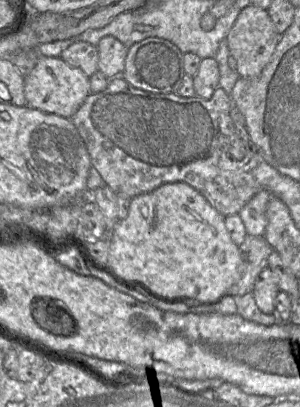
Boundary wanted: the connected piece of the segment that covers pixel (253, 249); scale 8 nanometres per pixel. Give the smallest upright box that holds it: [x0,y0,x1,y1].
[228,235,274,297]

